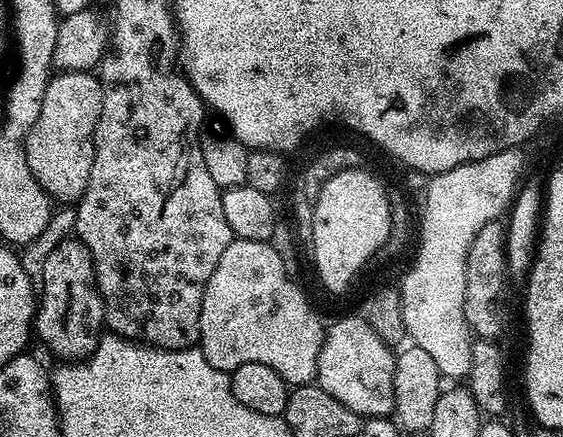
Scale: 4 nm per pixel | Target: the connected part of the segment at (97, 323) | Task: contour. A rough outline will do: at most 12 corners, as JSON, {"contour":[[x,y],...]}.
{"contour":[[90,251],[44,261],[35,336],[64,363],[100,341],[104,301]]}

